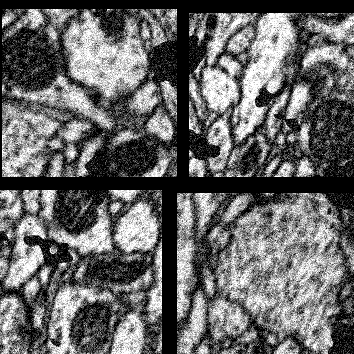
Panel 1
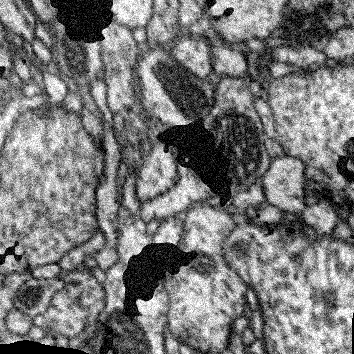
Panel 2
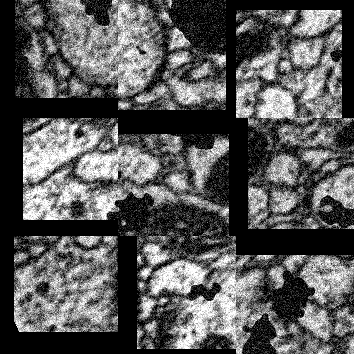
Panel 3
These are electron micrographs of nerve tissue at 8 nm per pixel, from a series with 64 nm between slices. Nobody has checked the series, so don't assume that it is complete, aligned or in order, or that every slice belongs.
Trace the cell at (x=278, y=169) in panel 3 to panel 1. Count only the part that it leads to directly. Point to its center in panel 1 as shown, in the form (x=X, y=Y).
(x=159, y=126)

